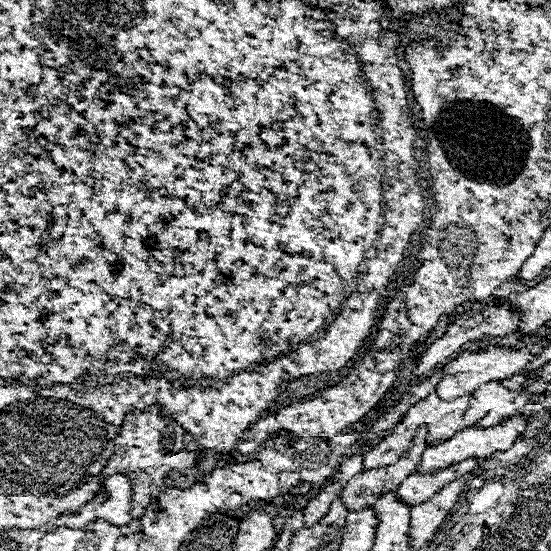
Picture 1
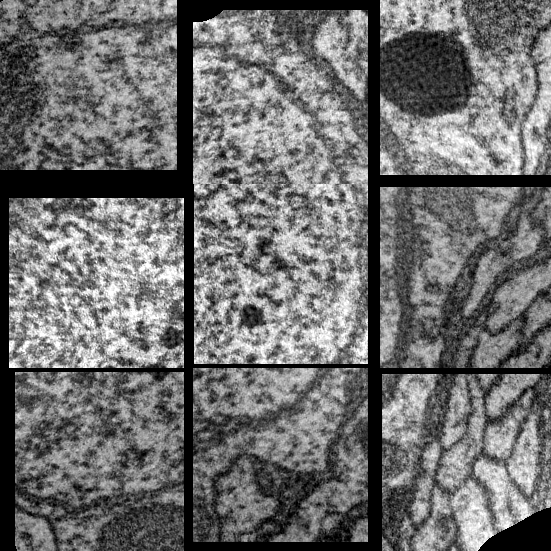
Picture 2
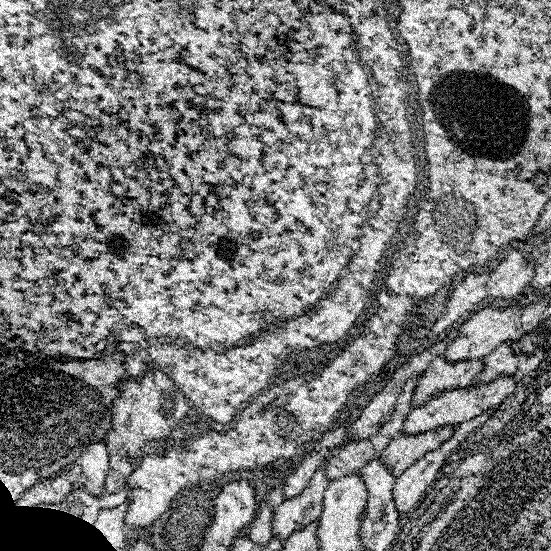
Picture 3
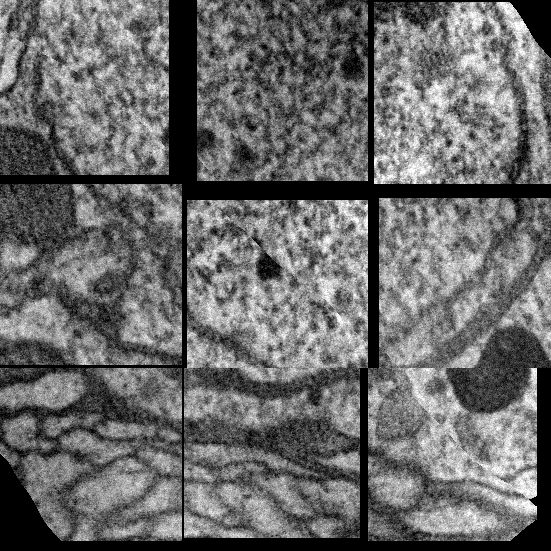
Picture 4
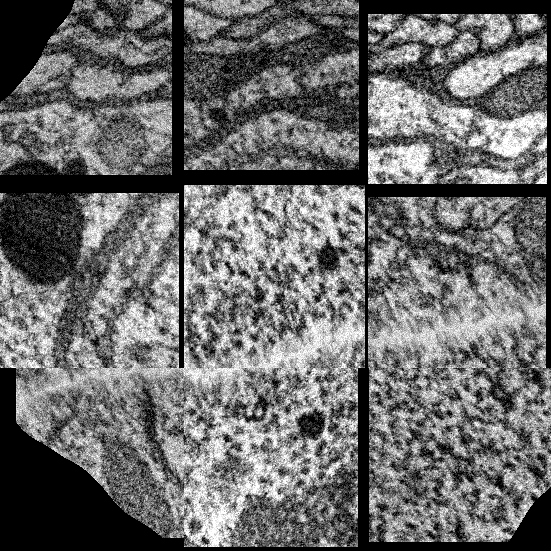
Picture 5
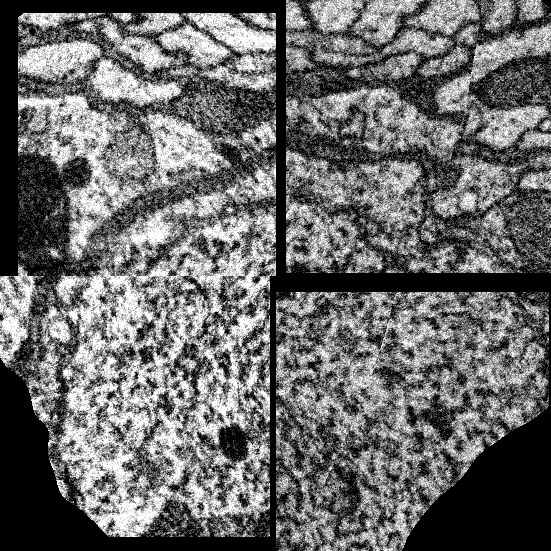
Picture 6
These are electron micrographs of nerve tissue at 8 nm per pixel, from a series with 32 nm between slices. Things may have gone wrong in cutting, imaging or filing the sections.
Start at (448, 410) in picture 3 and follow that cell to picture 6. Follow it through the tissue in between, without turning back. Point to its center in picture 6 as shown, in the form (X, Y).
(222, 24)

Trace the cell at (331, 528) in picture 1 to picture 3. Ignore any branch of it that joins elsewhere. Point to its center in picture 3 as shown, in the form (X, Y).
(297, 513)

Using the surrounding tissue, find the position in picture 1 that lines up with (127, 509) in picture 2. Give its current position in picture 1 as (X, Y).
(37, 390)

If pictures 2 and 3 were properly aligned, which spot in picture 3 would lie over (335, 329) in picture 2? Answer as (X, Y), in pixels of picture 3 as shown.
(295, 297)

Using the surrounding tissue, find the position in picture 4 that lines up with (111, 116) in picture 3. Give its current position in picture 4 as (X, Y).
(306, 62)

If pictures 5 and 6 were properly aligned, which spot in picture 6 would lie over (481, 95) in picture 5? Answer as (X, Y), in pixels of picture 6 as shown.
(480, 79)

